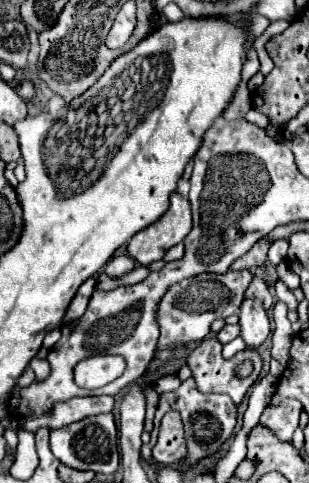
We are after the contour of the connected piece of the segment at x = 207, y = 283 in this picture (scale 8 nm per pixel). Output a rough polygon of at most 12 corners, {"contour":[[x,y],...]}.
{"contour":[[248,270],[172,284],[156,310],[158,348],[204,340],[238,312]]}

